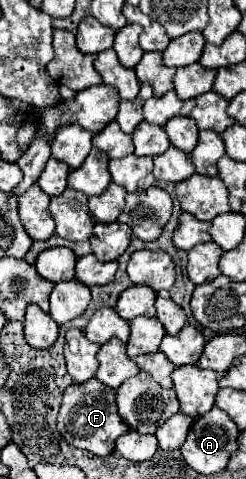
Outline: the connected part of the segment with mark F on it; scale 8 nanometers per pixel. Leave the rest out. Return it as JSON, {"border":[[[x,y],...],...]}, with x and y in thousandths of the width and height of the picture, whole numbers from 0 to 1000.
{"border":[[[362,791],[346,800],[297,800],[264,812],[248,858],[232,871],[232,896],[256,908],[256,916],[321,937],[354,937],[402,954],[443,950],[467,937],[467,916],[492,904],[516,904],[524,891],[476,862],[459,812],[419,804],[394,791]]]}

